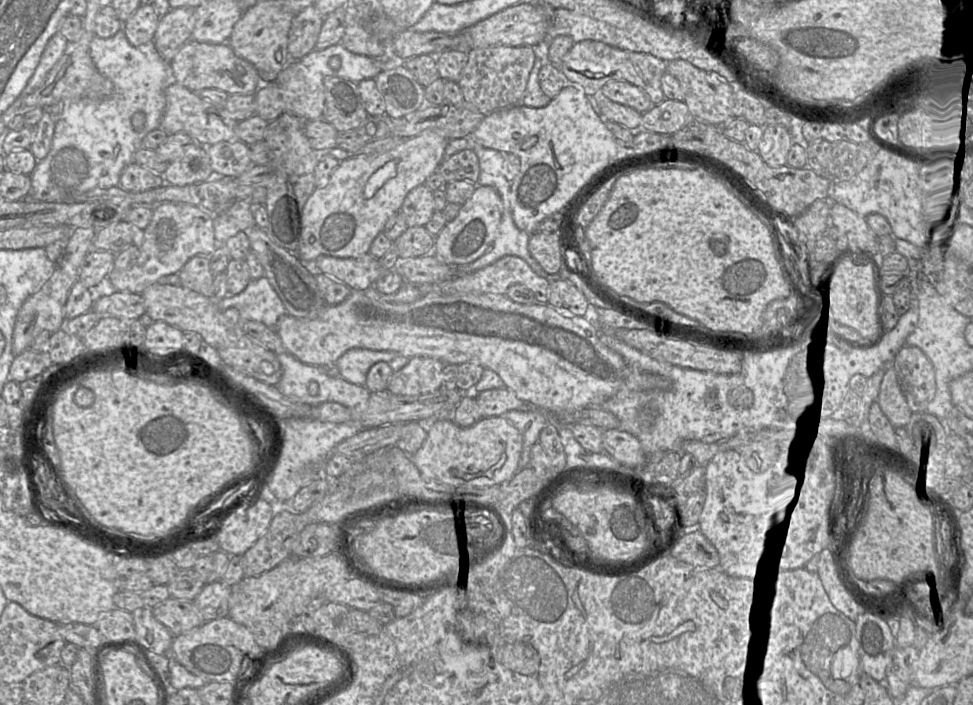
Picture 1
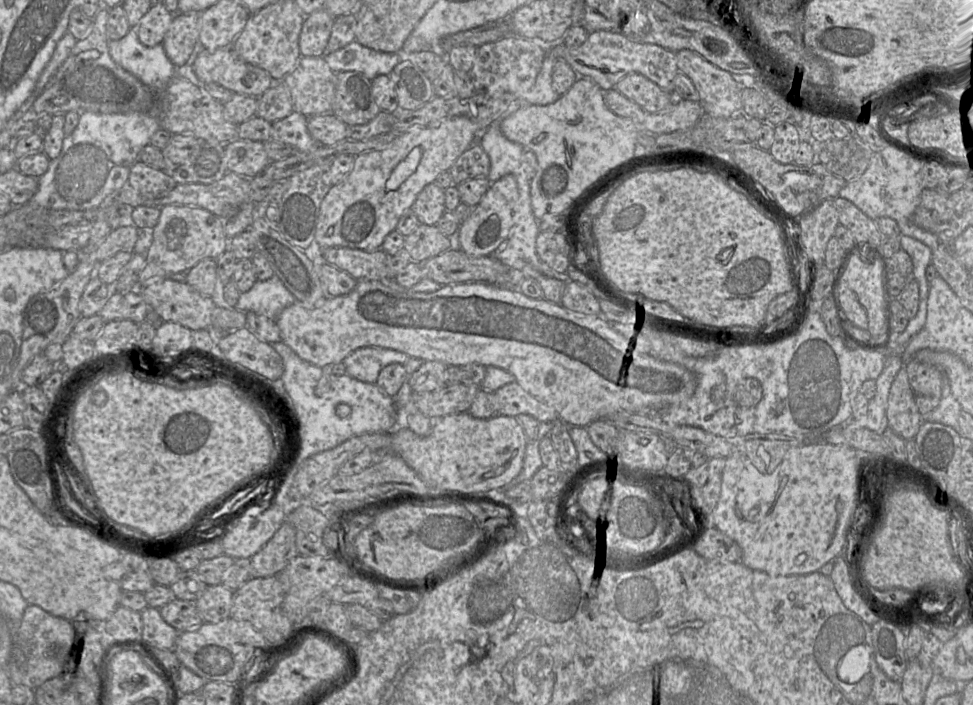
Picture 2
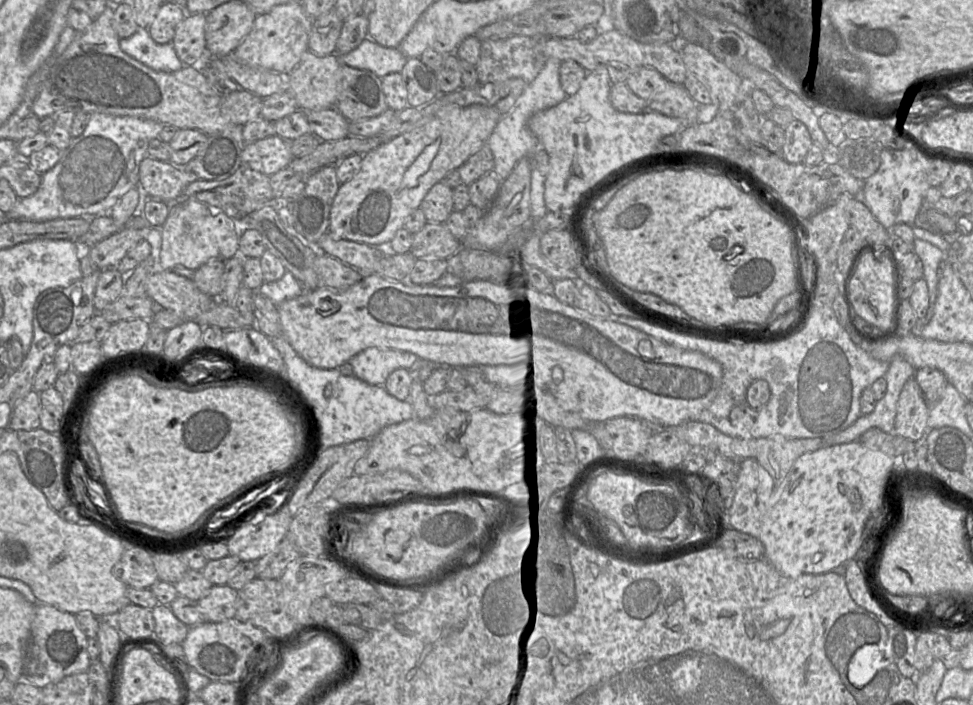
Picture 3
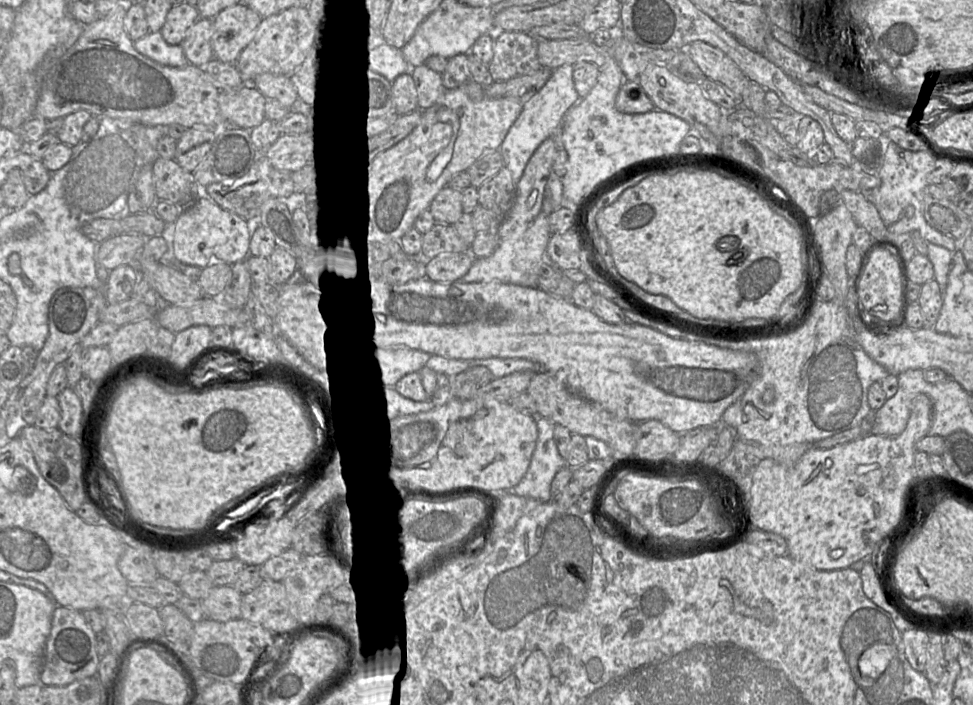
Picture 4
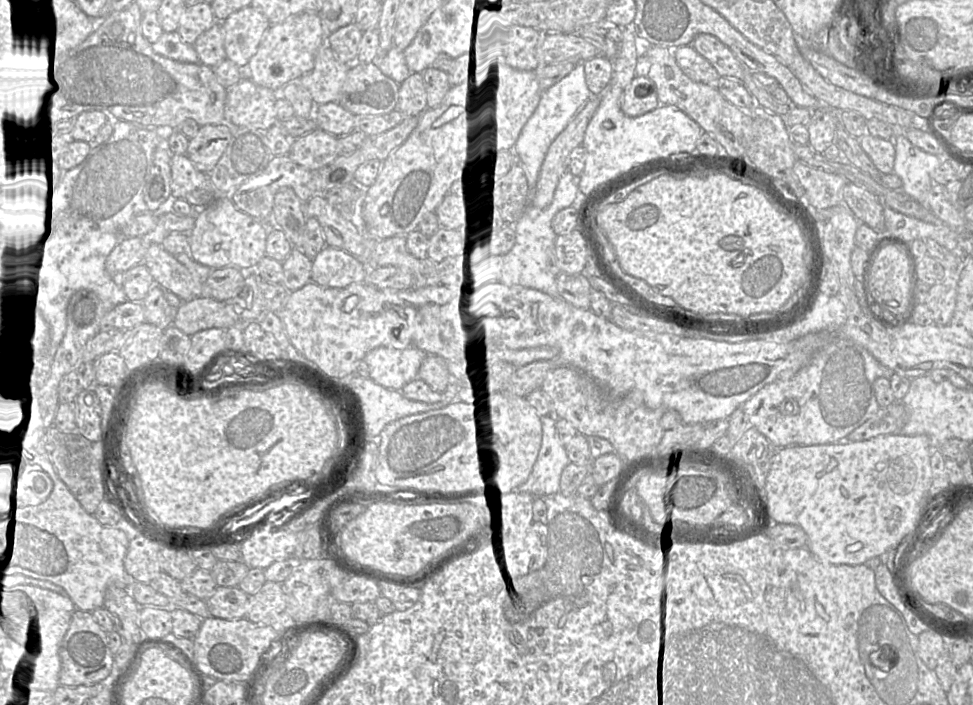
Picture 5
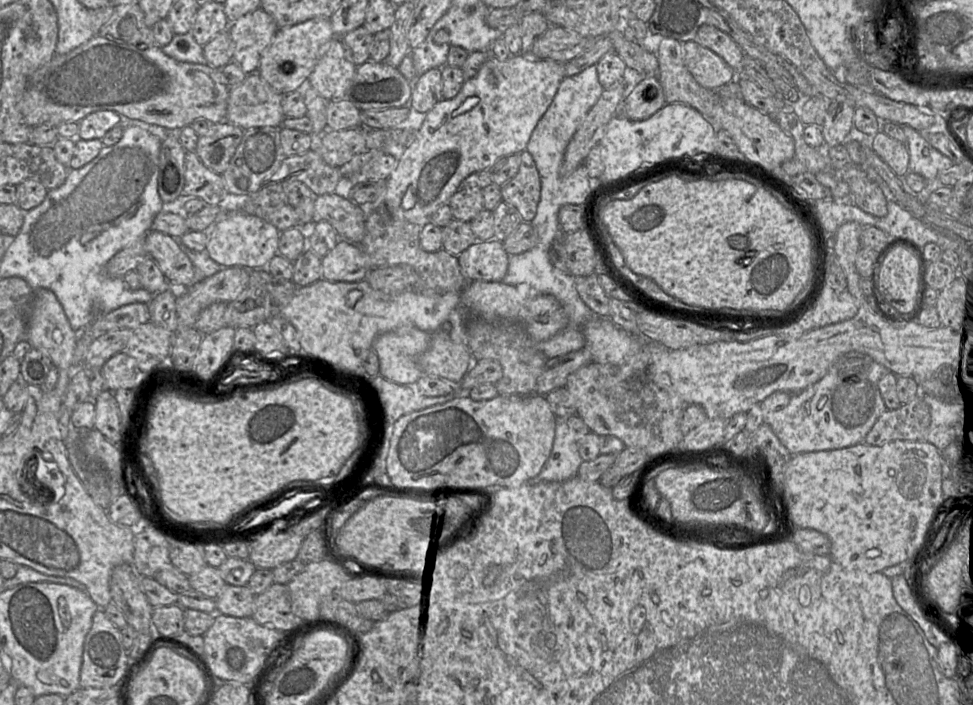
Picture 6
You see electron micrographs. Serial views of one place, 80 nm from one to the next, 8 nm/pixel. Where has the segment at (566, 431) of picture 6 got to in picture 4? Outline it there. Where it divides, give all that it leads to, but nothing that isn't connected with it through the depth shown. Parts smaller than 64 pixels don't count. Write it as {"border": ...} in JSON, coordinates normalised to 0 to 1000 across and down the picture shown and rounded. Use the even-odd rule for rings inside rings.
{"border":[[[551,591],[553,620],[544,664],[536,681],[526,694],[532,704],[556,712],[567,709],[566,685],[570,674],[582,661],[573,640],[570,623],[570,600]]]}

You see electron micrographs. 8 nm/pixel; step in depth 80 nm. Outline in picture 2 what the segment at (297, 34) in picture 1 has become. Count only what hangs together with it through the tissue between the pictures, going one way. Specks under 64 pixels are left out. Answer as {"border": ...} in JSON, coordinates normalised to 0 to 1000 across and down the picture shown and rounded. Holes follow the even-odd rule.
{"border":[[[334,13],[314,23],[307,52],[307,68],[311,81],[330,81],[335,75],[343,28],[344,24]]]}

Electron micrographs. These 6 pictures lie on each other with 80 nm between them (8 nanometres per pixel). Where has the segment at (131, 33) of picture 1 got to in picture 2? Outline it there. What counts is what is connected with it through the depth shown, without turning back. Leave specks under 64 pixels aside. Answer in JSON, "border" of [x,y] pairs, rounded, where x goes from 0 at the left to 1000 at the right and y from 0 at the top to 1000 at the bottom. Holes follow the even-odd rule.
{"border":[[[168,6],[155,9],[140,38],[141,51],[149,65],[166,62],[169,51],[179,26],[180,18],[175,17]]]}

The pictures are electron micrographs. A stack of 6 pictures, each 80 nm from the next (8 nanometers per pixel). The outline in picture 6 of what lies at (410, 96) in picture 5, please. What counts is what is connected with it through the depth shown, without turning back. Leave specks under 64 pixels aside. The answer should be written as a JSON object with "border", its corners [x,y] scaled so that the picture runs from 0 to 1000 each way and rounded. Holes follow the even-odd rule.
{"border":[[[445,96],[430,108],[423,118],[422,140],[419,152],[425,162],[437,162],[454,138],[454,101],[453,96]]]}

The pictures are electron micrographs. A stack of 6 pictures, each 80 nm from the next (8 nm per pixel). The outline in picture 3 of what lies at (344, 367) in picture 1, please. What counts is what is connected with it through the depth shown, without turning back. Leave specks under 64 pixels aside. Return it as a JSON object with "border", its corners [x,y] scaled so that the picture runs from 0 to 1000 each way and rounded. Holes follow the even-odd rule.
{"border":[[[386,492],[377,494],[359,511],[363,532],[371,540],[394,548],[399,533],[407,523],[422,525],[432,508],[421,499]]]}

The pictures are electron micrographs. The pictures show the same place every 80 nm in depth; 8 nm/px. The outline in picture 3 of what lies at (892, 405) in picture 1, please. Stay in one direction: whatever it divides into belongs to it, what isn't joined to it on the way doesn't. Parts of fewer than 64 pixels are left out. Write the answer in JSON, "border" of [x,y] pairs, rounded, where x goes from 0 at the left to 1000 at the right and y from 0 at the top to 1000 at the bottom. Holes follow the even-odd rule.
{"border":[[[939,536],[928,548],[920,591],[918,614],[930,623],[945,624],[953,614],[956,579]]]}

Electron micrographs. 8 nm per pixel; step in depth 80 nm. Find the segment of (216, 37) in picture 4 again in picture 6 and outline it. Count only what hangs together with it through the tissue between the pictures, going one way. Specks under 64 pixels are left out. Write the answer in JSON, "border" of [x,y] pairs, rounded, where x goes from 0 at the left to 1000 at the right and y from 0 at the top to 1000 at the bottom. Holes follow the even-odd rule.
{"border":[[[269,11],[237,31],[234,44],[242,67],[239,87],[254,105],[264,102],[268,79],[286,41],[283,27]]]}

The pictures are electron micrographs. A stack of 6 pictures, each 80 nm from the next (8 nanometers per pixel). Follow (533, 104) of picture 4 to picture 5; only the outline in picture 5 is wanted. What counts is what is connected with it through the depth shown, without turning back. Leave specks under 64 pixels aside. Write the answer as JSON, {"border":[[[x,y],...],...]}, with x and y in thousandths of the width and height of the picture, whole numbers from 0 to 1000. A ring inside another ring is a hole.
{"border":[[[599,89],[594,91],[582,109],[557,130],[550,159],[539,177],[527,210],[538,231],[538,240],[547,270],[552,260],[564,209],[607,135],[602,118]]]}

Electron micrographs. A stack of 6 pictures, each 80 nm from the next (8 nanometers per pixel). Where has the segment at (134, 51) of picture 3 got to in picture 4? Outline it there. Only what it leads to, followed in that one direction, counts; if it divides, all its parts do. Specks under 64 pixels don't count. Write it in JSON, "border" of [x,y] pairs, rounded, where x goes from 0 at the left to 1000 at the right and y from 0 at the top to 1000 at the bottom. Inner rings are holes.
{"border":[[[154,45],[138,58],[139,70],[146,78],[166,92],[189,95],[194,89],[185,64],[172,61],[164,45]]]}

